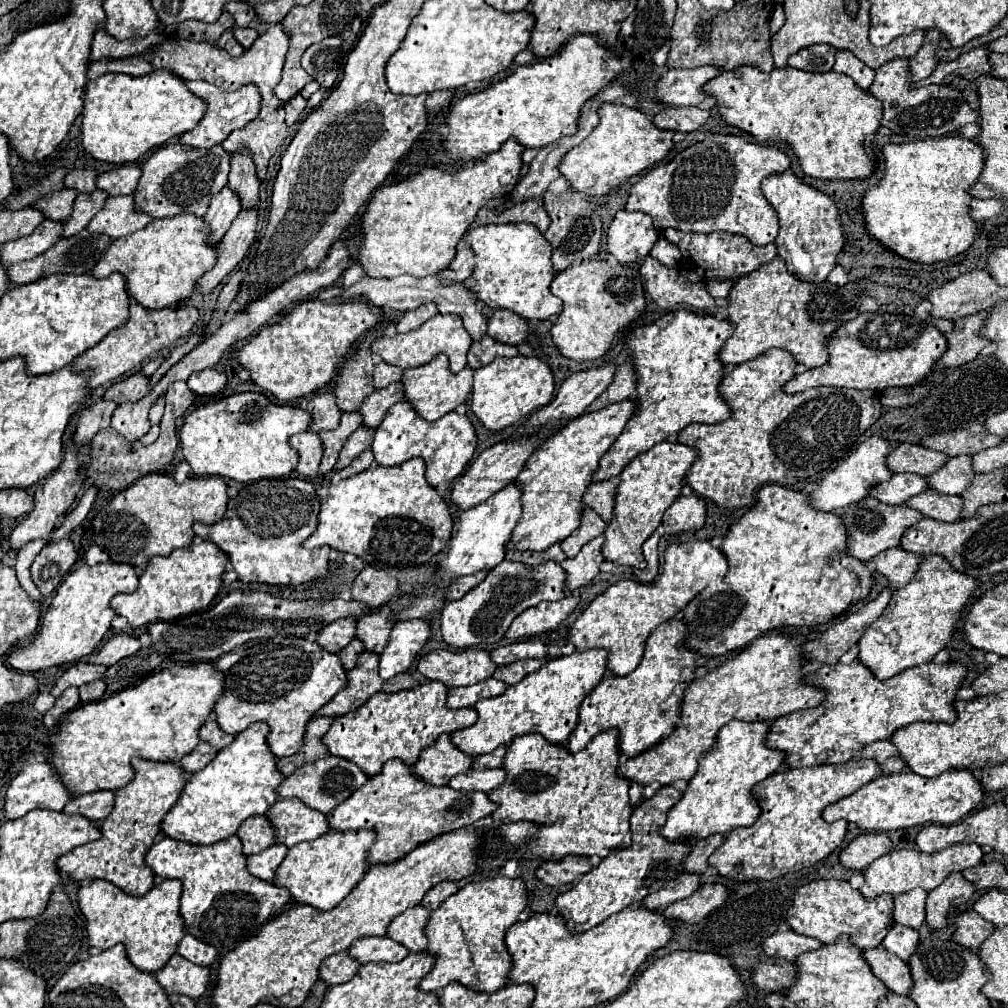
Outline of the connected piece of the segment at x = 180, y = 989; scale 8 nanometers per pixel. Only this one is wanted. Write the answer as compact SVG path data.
M173 955L155 977L165 991L187 995L191 999L199 999L209 987L209 969L199 967L181 955Z

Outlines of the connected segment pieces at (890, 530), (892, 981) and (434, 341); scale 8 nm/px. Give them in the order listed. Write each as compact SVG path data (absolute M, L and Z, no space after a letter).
M867 497L861 499L859 503L851 503L851 507L843 507L843 511L835 511L835 515L839 515L843 519L845 531L847 531L847 547L845 553L867 563L869 559L873 559L877 553L891 549L891 547L899 547L901 535L915 525L919 519L923 519L923 515L915 509L903 507L903 505L885 505L881 501L877 501L875 497Z
M883 945L873 947L873 949L863 949L863 957L869 963L873 975L879 977L893 993L899 993L899 995L909 993L913 979L905 961L889 953Z
M435 315L433 319L429 319L427 323L423 323L419 329L409 331L409 333L399 333L393 337L379 337L371 343L371 351L377 353L383 361L387 361L389 365L397 365L401 369L407 367L417 367L417 365L425 365L429 363L435 355L445 353L449 357L449 367L451 373L459 373L465 365L467 365L467 351L471 347L471 337L463 327L461 317L457 315Z

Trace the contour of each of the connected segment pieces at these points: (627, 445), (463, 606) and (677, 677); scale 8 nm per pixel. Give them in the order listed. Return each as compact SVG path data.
M677 309L667 313L659 321L631 331L625 339L633 357L633 369L637 375L635 389L635 413L627 421L627 427L617 437L615 445L603 455L591 483L607 481L621 473L621 469L637 455L649 451L655 443L677 435L691 423L719 423L731 415L727 403L719 395L719 381L723 377L723 365L717 359L719 349L731 335L733 325L727 319L703 317Z
M503 561L489 571L487 579L471 589L463 599L447 603L441 611L443 641L453 649L489 649L503 641L511 621L525 609L541 601L559 601L565 597L565 571L559 563L543 563L539 567L525 567L523 563Z
M671 619L655 627L655 631L651 631L651 639L647 639L643 663L639 663L639 667L625 677L607 675L587 695L587 699L583 699L579 707L579 723L569 735L567 749L581 751L591 737L607 729L619 731L619 751L625 757L635 757L655 743L667 739L679 721L683 693L693 681L695 669L695 653L685 647L685 623Z

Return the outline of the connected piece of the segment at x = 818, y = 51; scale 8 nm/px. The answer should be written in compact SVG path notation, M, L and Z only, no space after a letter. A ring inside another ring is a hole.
M814 45L797 52L797 55L789 59L789 65L801 71L813 71L813 73L827 73L833 69L836 49L827 45Z

